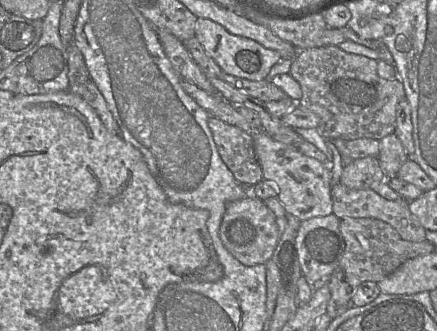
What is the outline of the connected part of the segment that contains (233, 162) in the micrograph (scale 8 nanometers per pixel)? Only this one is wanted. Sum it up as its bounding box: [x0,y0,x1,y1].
[208,116,263,185]

